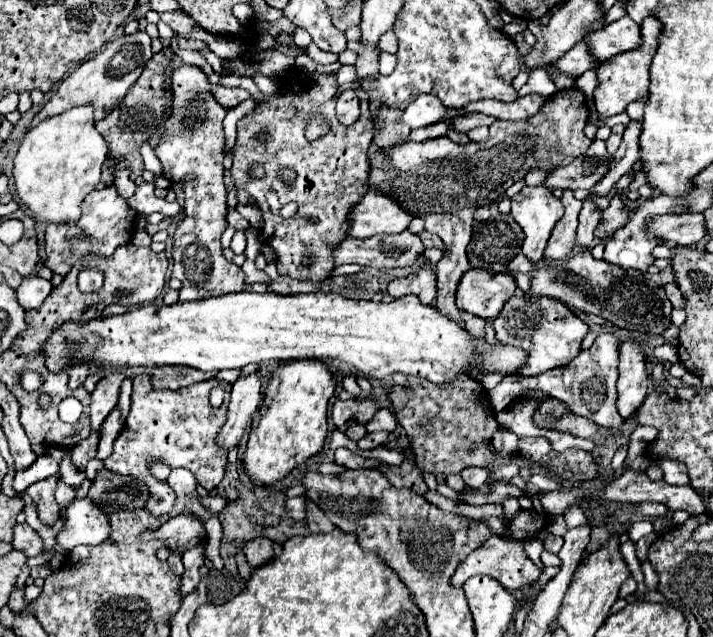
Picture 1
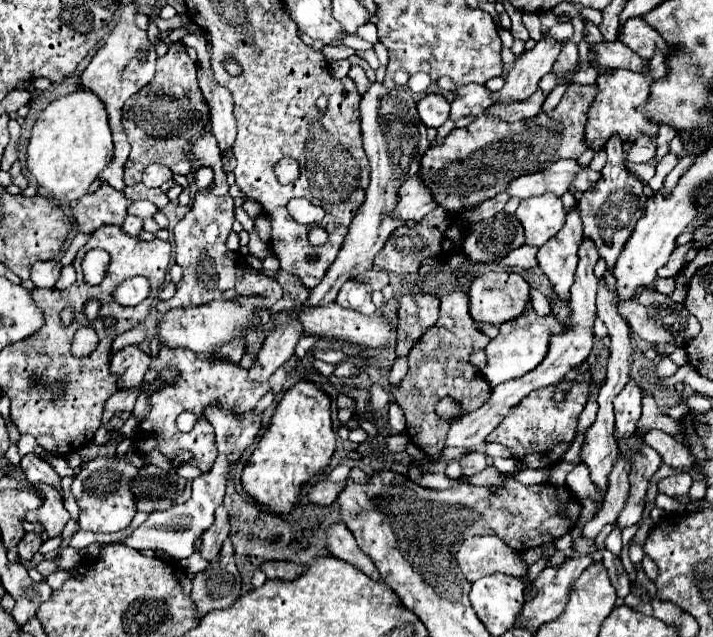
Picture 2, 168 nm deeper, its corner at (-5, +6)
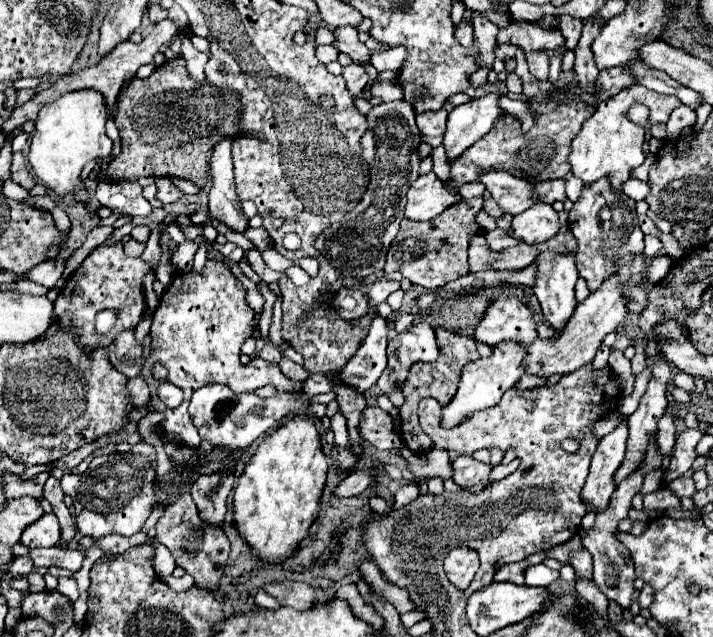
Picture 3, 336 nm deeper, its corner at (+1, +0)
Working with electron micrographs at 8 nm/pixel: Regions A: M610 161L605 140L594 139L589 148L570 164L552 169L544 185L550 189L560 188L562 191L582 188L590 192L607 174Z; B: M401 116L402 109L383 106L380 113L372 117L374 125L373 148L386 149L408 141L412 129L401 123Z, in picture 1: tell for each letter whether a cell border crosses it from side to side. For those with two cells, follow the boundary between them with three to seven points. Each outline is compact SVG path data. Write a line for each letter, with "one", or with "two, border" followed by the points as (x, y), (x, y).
A: one
B: one

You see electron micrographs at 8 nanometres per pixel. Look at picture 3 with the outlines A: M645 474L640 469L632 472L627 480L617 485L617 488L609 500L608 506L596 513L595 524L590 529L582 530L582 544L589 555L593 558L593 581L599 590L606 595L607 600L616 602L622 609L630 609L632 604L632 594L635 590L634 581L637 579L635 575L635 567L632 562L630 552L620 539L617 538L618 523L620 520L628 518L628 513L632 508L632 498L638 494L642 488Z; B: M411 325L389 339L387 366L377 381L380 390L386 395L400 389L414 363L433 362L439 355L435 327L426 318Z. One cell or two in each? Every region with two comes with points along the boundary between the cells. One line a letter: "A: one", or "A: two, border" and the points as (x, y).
A: one
B: one

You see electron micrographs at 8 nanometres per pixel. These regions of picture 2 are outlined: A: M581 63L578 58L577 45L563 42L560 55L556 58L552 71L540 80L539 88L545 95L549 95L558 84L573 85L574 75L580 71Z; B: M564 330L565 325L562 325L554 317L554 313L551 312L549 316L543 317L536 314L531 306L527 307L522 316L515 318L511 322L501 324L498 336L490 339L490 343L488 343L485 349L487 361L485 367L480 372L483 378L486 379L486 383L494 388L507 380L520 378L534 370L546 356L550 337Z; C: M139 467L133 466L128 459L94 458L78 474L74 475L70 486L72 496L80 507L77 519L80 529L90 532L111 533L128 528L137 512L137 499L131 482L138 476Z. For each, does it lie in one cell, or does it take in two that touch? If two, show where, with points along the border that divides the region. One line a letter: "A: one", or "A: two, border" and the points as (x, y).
A: two, border (578, 58), (575, 66), (565, 73), (559, 74), (552, 71)
B: one
C: one

